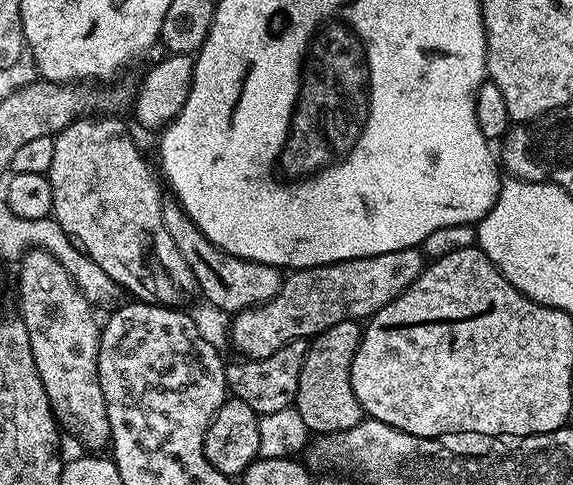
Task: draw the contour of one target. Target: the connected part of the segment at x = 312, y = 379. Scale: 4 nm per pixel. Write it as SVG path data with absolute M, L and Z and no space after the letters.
M347 320L311 337L308 353L302 362L302 374L298 378L298 394L294 405L298 414L302 414L302 422L306 422L309 433L345 432L365 419L364 407L358 402L354 386L350 382L354 354L360 345L361 335L361 325L355 320Z

